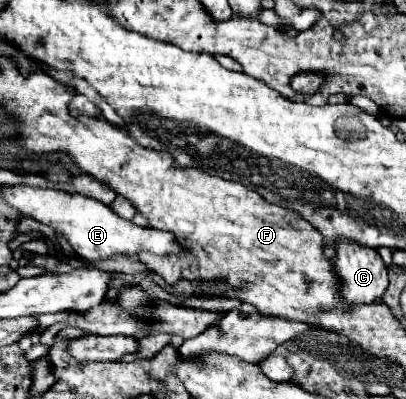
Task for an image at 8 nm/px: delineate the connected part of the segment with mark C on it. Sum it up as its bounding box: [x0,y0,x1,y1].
[334,236,388,304]

